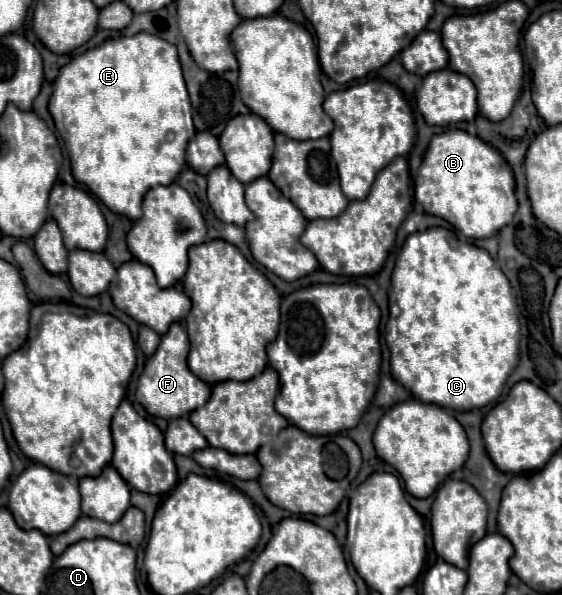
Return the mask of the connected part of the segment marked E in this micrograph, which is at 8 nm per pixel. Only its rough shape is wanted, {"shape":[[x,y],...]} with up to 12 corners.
{"shape":[[147,31],[59,71],[75,181],[139,219],[195,137],[177,47]]}

